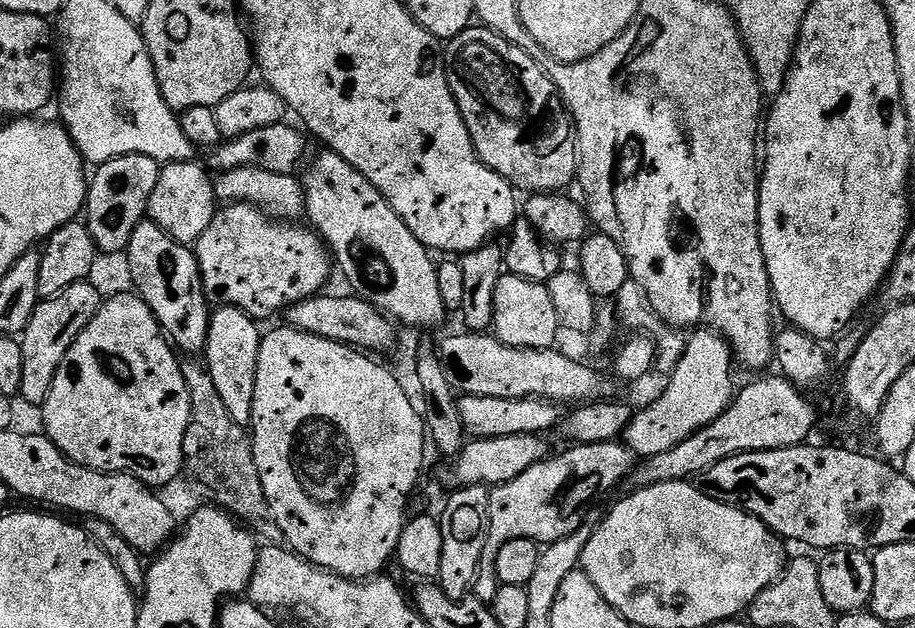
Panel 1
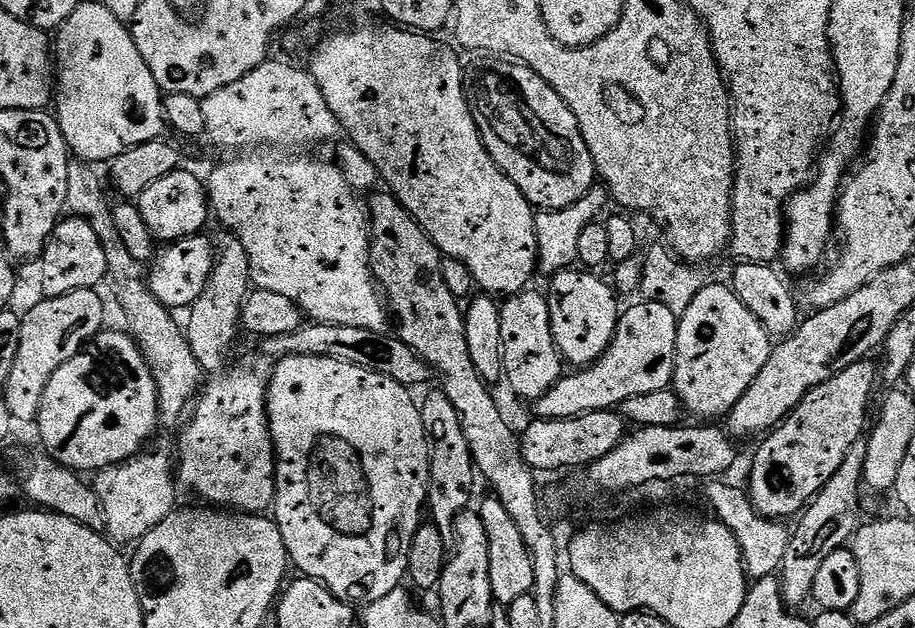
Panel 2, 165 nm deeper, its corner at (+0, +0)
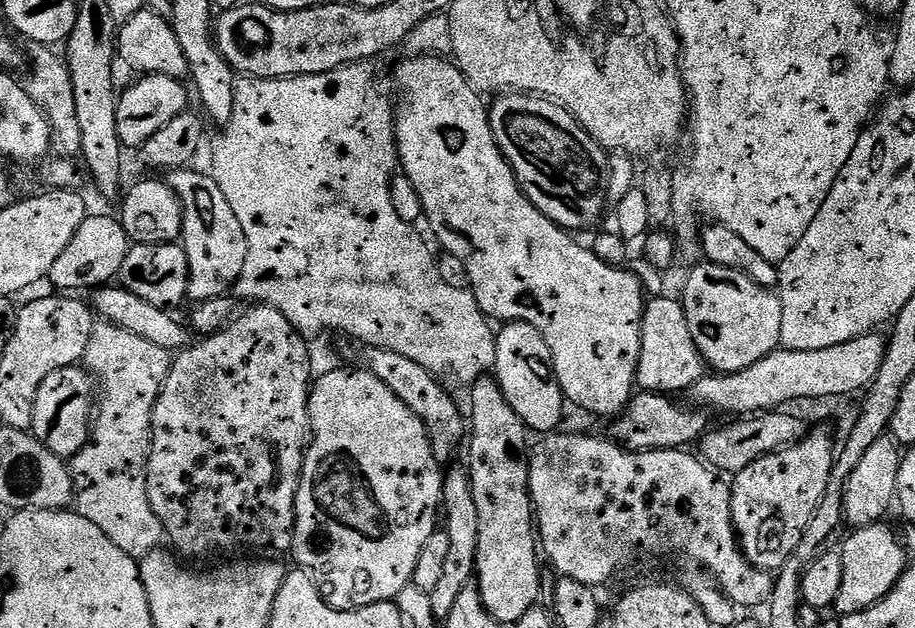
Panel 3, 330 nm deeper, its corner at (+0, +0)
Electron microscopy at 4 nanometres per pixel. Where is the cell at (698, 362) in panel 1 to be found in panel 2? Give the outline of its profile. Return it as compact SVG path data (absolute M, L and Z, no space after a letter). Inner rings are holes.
M705 283L700 292L686 306L686 310L679 313L678 342L676 343L676 369L672 375L671 387L674 389L677 398L680 400L683 411L692 416L701 416L701 421L712 422L715 416L727 417L728 411L737 404L746 394L750 382L758 378L758 370L766 366L774 347L773 337L762 326L746 306L733 294L731 287L724 284Z

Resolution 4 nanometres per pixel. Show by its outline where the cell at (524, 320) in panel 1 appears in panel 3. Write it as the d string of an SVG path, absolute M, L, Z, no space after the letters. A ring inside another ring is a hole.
M529 324L503 325L504 329L496 332L496 367L494 379L500 383L502 394L506 394L506 402L522 418L525 429L532 428L536 434L552 434L557 431L560 419L564 416L566 401L564 392L552 368L550 346L546 346L546 338L534 330Z

